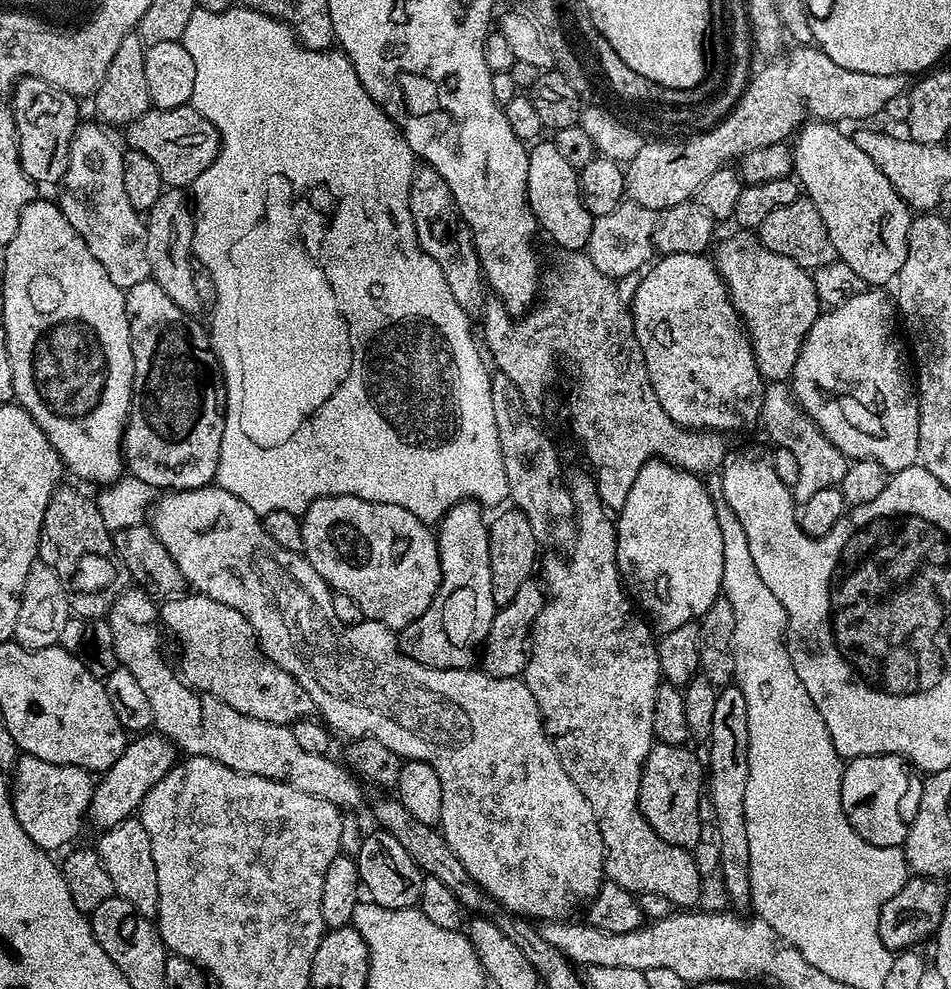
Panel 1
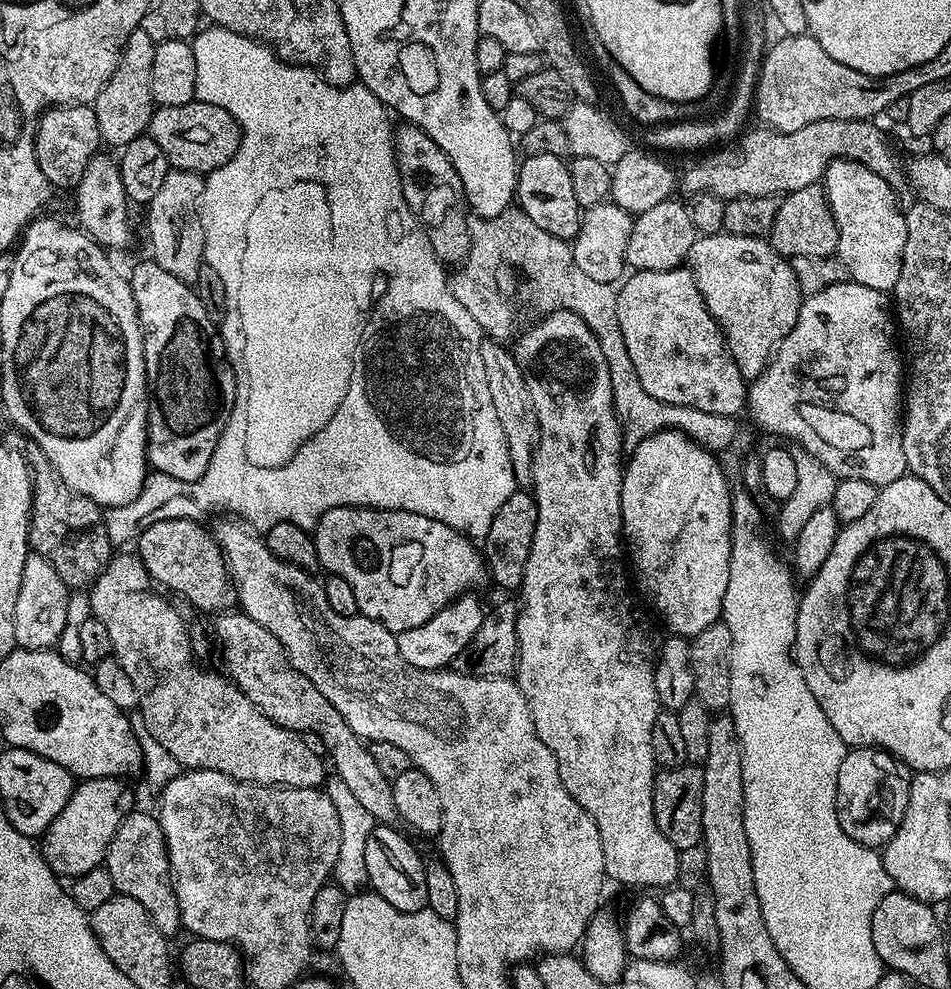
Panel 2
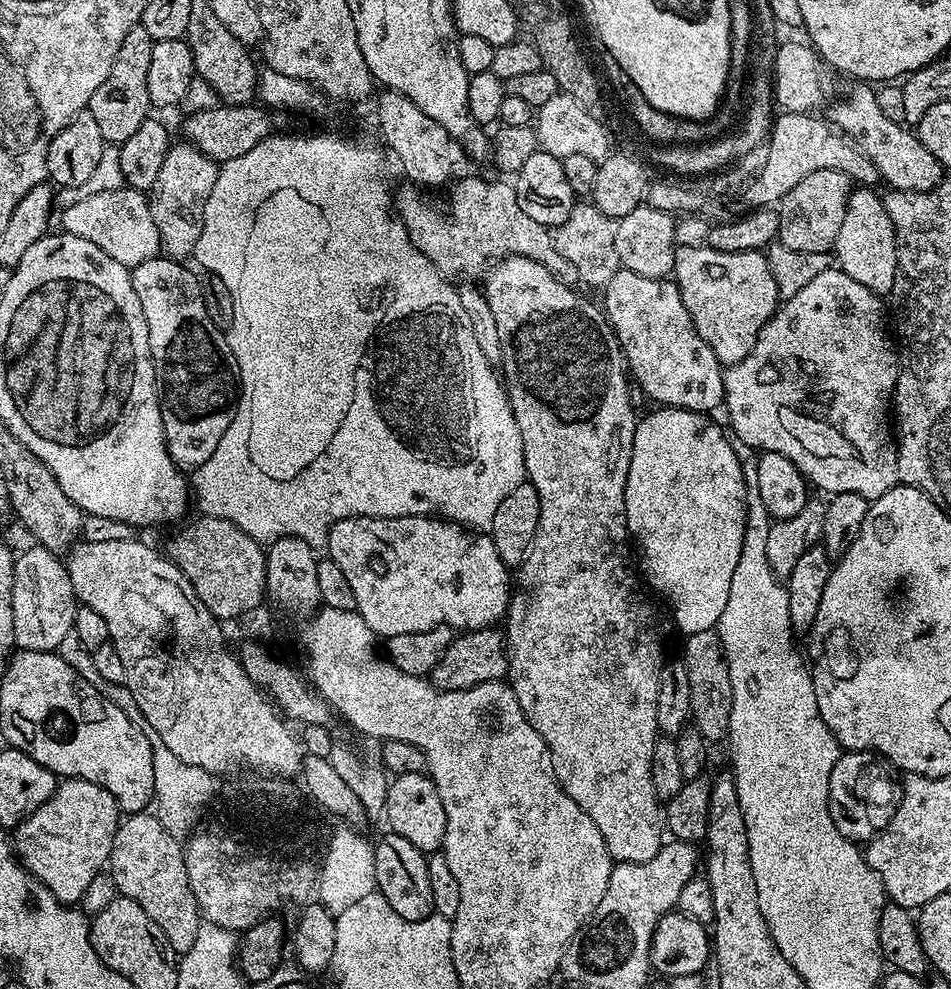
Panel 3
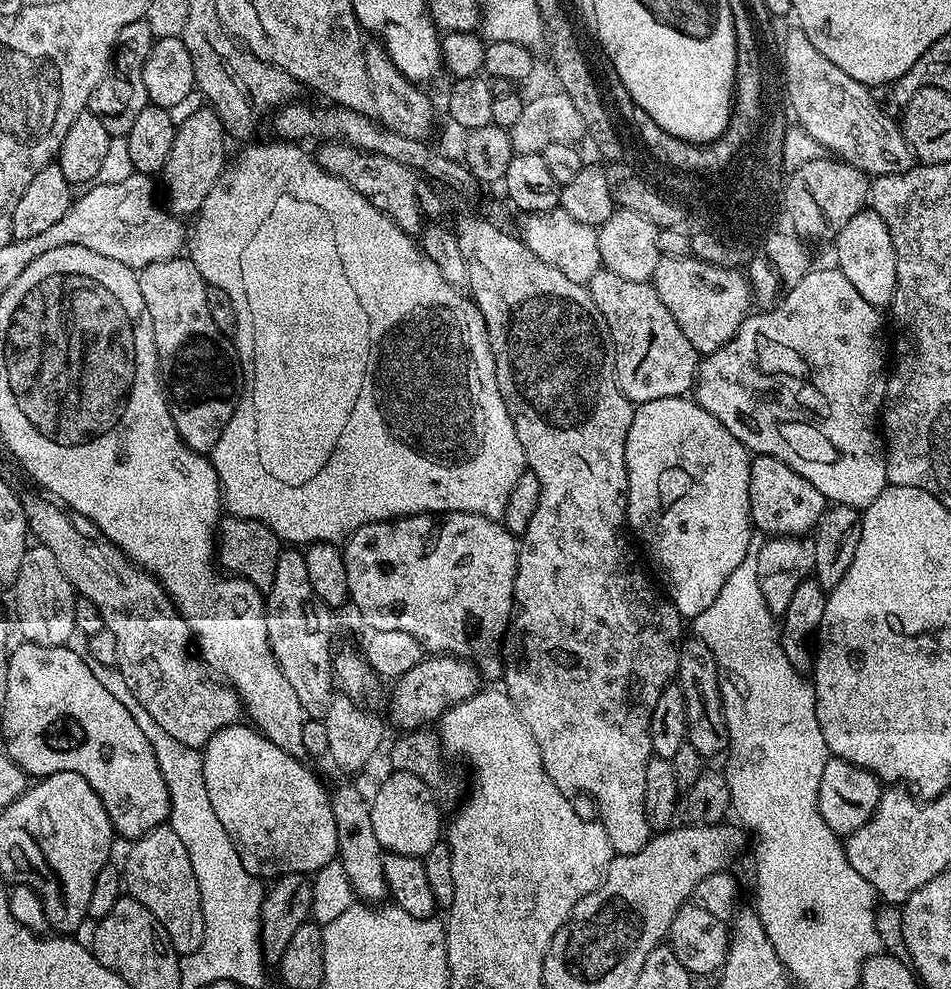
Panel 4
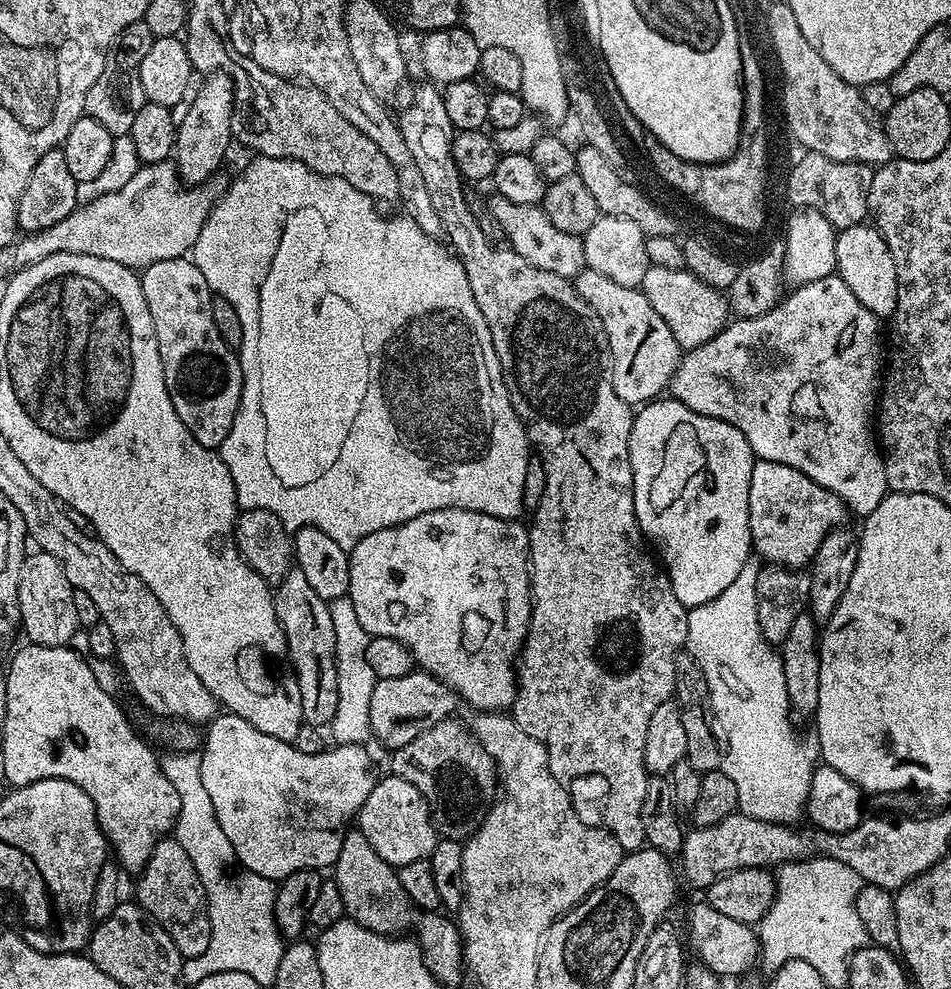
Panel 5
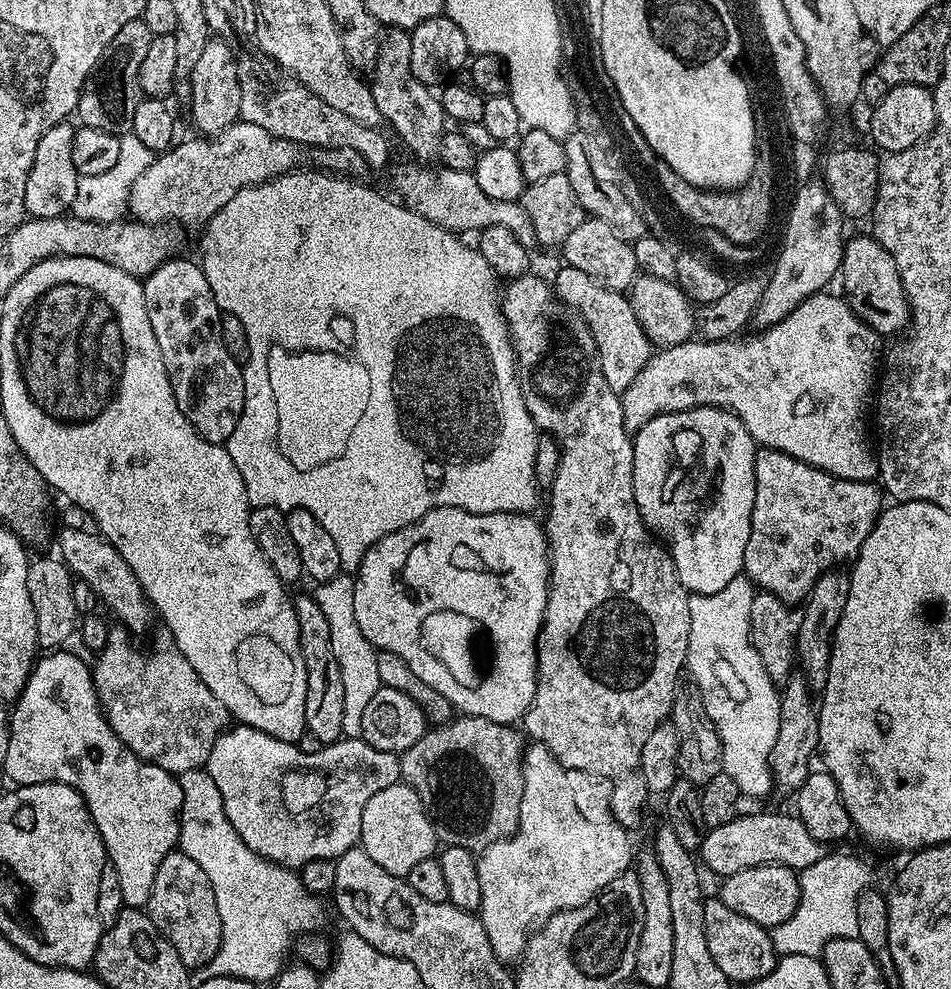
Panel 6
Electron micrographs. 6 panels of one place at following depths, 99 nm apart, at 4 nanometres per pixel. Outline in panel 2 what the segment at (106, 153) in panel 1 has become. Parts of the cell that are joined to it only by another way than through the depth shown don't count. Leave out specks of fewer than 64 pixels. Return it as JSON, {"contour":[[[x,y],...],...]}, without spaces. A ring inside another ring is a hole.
{"contour":[[[103,154],[93,156],[86,166],[82,178],[74,186],[76,192],[76,216],[79,227],[87,232],[89,240],[95,240],[101,248],[124,248],[132,240],[132,224],[128,221],[130,201],[122,186],[120,165]]]}

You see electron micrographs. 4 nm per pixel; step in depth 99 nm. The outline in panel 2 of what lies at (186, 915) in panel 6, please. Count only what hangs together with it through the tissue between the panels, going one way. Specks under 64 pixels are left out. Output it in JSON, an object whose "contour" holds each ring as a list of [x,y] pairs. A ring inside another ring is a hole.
{"contour":[[[133,810],[124,817],[108,847],[106,867],[117,893],[139,902],[164,937],[172,938],[176,931],[181,931],[180,911],[172,892],[172,875],[168,852],[164,849],[164,835],[159,819],[153,813],[151,816],[148,812]]]}

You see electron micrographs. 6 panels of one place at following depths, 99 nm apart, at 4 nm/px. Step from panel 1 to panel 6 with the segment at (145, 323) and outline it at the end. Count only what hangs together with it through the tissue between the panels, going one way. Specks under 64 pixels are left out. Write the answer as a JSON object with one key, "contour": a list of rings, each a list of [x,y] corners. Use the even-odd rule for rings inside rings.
{"contour":[[[176,259],[165,260],[143,277],[146,318],[154,326],[154,338],[158,338],[178,410],[186,414],[190,426],[206,442],[227,445],[238,418],[242,418],[244,370],[241,361],[230,358],[230,350],[222,342],[222,313],[206,274],[195,259]]]}

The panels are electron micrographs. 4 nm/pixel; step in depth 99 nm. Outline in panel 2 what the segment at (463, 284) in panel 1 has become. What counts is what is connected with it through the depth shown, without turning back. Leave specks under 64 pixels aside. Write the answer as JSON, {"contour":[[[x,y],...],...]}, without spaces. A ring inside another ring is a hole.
{"contour":[[[401,123],[395,129],[394,143],[406,206],[410,206],[441,264],[459,265],[467,260],[471,251],[472,229],[468,220],[470,209],[464,199],[464,187],[462,178],[458,178],[458,170],[454,170],[450,158],[440,149],[438,142],[434,142],[434,138],[430,138],[430,134],[416,124]]]}

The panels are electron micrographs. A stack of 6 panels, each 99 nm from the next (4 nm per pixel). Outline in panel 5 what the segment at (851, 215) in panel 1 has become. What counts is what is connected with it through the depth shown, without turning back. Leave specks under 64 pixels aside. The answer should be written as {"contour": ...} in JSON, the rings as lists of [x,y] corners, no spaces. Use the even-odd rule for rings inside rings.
{"contour":[[[871,223],[855,224],[839,229],[836,233],[836,272],[850,286],[854,298],[878,318],[891,318],[896,314],[898,302],[898,274],[894,258],[882,238],[882,234]]]}

